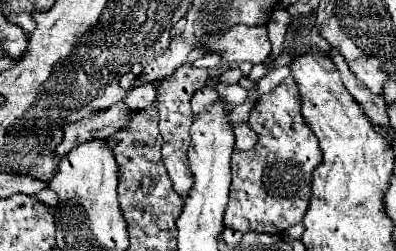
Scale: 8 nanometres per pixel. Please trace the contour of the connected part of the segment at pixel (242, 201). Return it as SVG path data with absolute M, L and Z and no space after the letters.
M287 77L279 87L271 93L263 95L253 107L247 123L257 133L257 145L249 151L235 151L231 157L231 193L229 205L225 209L225 227L237 229L241 233L259 231L259 233L283 233L295 223L301 223L301 217L307 209L309 201L309 177L315 165L321 163L321 149L315 133L301 121L301 99L297 97L297 85L293 85L293 77Z

